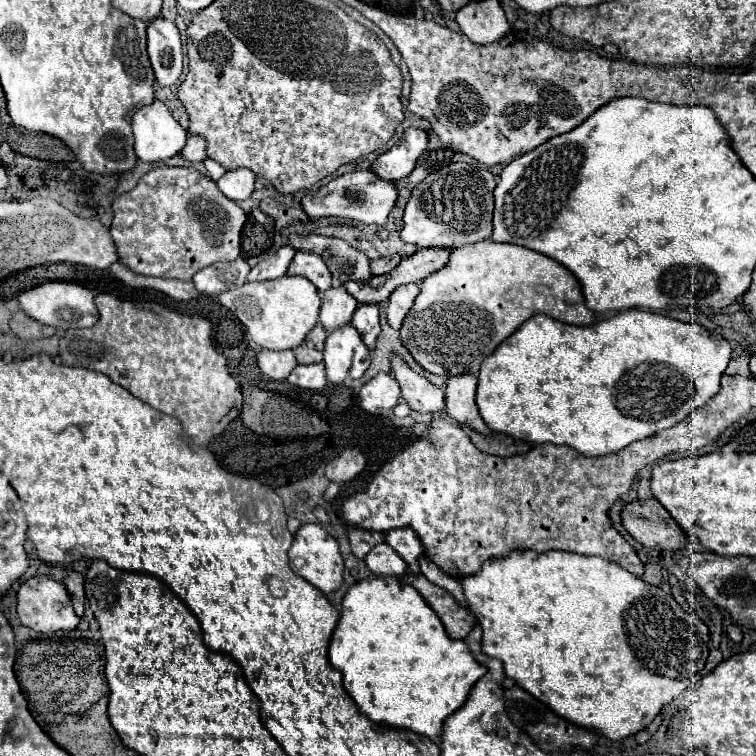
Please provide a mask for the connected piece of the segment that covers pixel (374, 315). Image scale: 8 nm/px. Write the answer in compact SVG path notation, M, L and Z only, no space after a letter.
M358 306L356 314L352 316L352 326L360 332L364 344L374 350L376 346L376 336L380 332L380 322L378 322L378 306Z

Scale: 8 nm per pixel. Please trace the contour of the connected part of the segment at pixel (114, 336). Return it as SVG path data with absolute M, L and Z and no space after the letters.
M107 292L97 294L95 304L100 310L100 320L92 328L68 330L60 340L60 358L64 364L102 372L152 408L180 418L184 432L198 446L208 446L210 440L222 434L224 428L240 414L244 400L242 390L232 374L228 374L224 368L224 356L218 352L212 340L212 324L208 318L180 314L170 308L158 308L158 312L146 310Z

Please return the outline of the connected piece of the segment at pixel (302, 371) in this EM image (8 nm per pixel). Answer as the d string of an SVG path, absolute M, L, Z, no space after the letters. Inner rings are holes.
M324 362L318 364L298 364L290 376L288 382L298 386L298 388L308 388L308 390L322 390L326 386L326 374L324 374Z

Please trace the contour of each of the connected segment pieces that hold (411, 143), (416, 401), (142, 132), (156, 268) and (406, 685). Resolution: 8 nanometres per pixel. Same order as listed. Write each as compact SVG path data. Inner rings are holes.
M408 128L404 132L404 140L392 146L388 152L378 156L372 164L372 172L376 172L384 180L402 180L416 168L416 160L428 148L428 132L420 128Z
M392 354L390 358L394 378L398 380L402 388L402 398L408 402L408 406L416 412L442 412L444 410L444 390L436 388L430 380L426 380L420 372L412 370L400 354Z
M154 100L136 110L132 118L134 152L142 162L160 162L180 154L186 144L186 130L172 118L168 106Z
M158 166L144 174L136 188L114 200L114 222L110 226L110 234L116 242L120 262L124 262L130 270L144 276L192 280L198 270L214 262L232 262L240 256L240 234L244 224L244 210L236 202L226 200L216 182L208 176L200 174L192 166Z
M382 576L362 580L346 592L340 622L330 640L328 658L332 668L342 672L344 688L364 716L376 724L388 724L424 734L436 744L440 744L444 720L464 706L476 680L486 674L486 668L474 660L464 640L454 640L446 634L440 618L412 586L402 586L398 578Z

